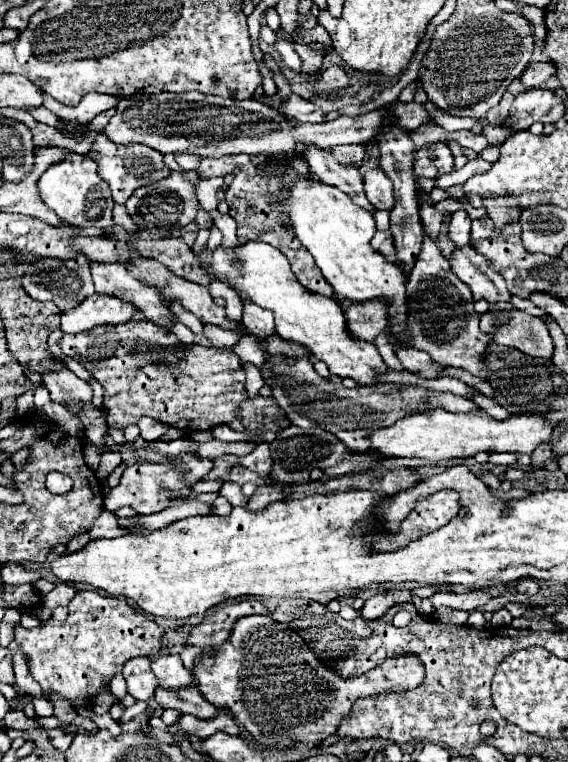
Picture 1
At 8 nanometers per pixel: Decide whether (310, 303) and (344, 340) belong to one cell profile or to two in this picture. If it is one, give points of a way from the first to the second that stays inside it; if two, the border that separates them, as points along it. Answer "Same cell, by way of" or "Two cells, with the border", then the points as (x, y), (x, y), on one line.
Same cell, by way of (320, 332)

